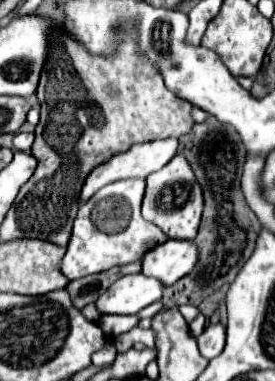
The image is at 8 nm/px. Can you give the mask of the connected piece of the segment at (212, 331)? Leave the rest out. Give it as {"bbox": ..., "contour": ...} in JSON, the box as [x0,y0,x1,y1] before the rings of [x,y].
{"bbox":[196,323,226,359],"contour":[[[208,323],[204,333],[196,339],[198,349],[206,359],[214,359],[222,353],[224,341],[226,341],[226,327],[222,323]]]}

